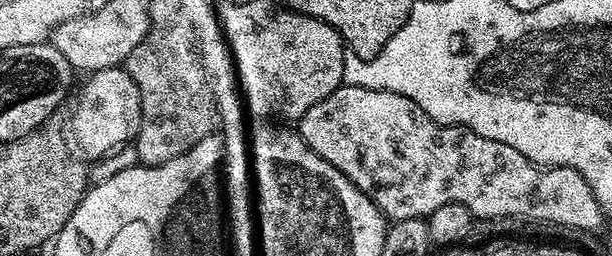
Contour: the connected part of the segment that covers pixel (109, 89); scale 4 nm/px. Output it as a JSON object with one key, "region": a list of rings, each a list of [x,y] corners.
{"region":[[[124,66],[99,69],[86,79],[89,80],[82,85],[77,104],[69,115],[67,135],[82,160],[94,161],[126,146],[134,138],[140,107],[137,86],[125,72]]]}

